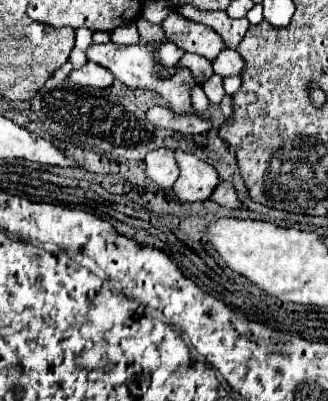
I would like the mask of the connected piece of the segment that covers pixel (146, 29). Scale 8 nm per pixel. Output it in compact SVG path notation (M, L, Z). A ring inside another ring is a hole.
M142 17L136 21L136 27L138 27L138 33L140 33L140 43L148 43L148 41L160 41L164 43L166 41L166 35L162 31L160 25L152 25L148 21L144 21Z

